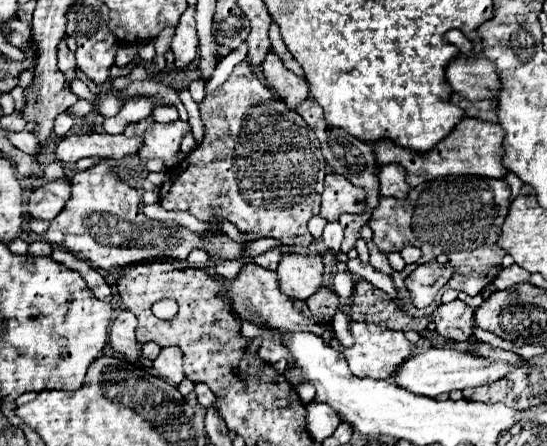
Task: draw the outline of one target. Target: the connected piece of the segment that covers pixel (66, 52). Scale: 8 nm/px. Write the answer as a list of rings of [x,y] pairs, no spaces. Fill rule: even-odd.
[[[66,35],[58,43],[58,67],[66,75],[66,81],[72,81],[76,77],[76,73],[74,73],[76,61],[74,61],[74,53],[66,47]]]

